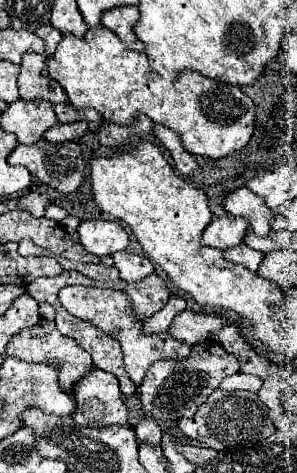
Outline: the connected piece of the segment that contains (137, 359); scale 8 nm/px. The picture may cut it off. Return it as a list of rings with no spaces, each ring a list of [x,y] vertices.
[[[66,286],[60,290],[60,302],[76,318],[82,318],[82,320],[94,324],[98,330],[106,332],[108,336],[116,336],[116,340],[120,342],[122,352],[124,352],[124,368],[136,386],[142,384],[148,366],[154,364],[156,360],[184,358],[192,350],[190,344],[182,344],[180,340],[174,340],[170,336],[170,332],[164,332],[162,336],[150,336],[150,334],[142,332],[144,320],[142,322],[136,320],[134,308],[130,308],[130,298],[120,290],[104,290],[104,288],[90,288],[90,286]]]

